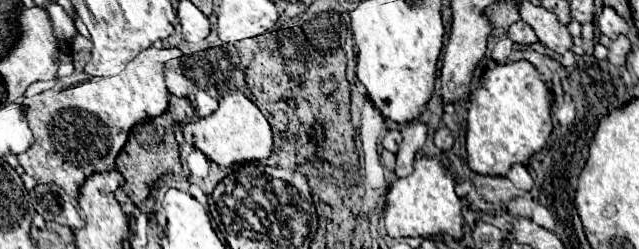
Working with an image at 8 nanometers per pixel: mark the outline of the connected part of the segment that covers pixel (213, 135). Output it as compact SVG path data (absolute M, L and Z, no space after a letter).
M241 92L223 96L219 108L213 114L191 120L183 128L183 136L189 144L193 144L197 150L201 150L209 160L213 160L221 168L229 168L231 164L249 162L249 160L265 160L269 158L273 148L273 134L269 122L259 112L259 108Z

